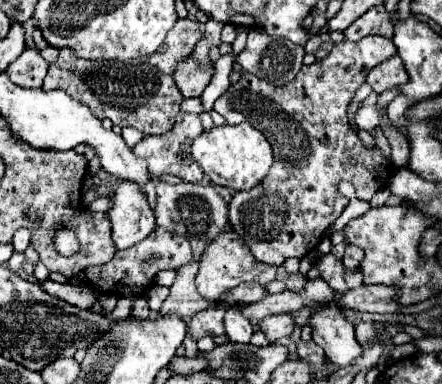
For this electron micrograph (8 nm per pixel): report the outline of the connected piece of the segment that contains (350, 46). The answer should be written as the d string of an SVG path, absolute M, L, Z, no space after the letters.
M366 36L358 42L344 40L336 44L326 58L304 66L294 82L274 86L268 80L256 78L254 74L242 74L242 78L230 84L230 88L214 102L214 110L222 114L228 124L240 124L244 112L246 118L254 118L254 126L268 138L268 142L272 142L274 164L266 178L260 180L260 184L250 192L234 192L228 204L228 220L232 230L246 240L258 262L279 266L288 260L288 256L302 258L304 254L312 252L320 244L326 230L348 206L348 198L338 192L338 182L352 182L356 186L356 198L360 200L372 200L378 190L388 186L388 160L378 148L366 148L360 142L356 130L348 122L346 110L356 90L364 84L366 74L394 54L394 42L382 36Z

